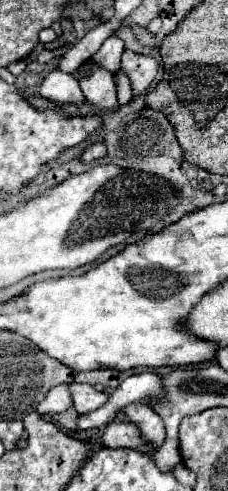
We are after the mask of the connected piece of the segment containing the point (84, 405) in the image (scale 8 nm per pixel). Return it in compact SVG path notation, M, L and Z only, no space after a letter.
M72 384L70 390L72 390L74 408L78 410L78 414L94 412L96 408L100 408L108 400L108 394L104 390L100 392L90 384Z

